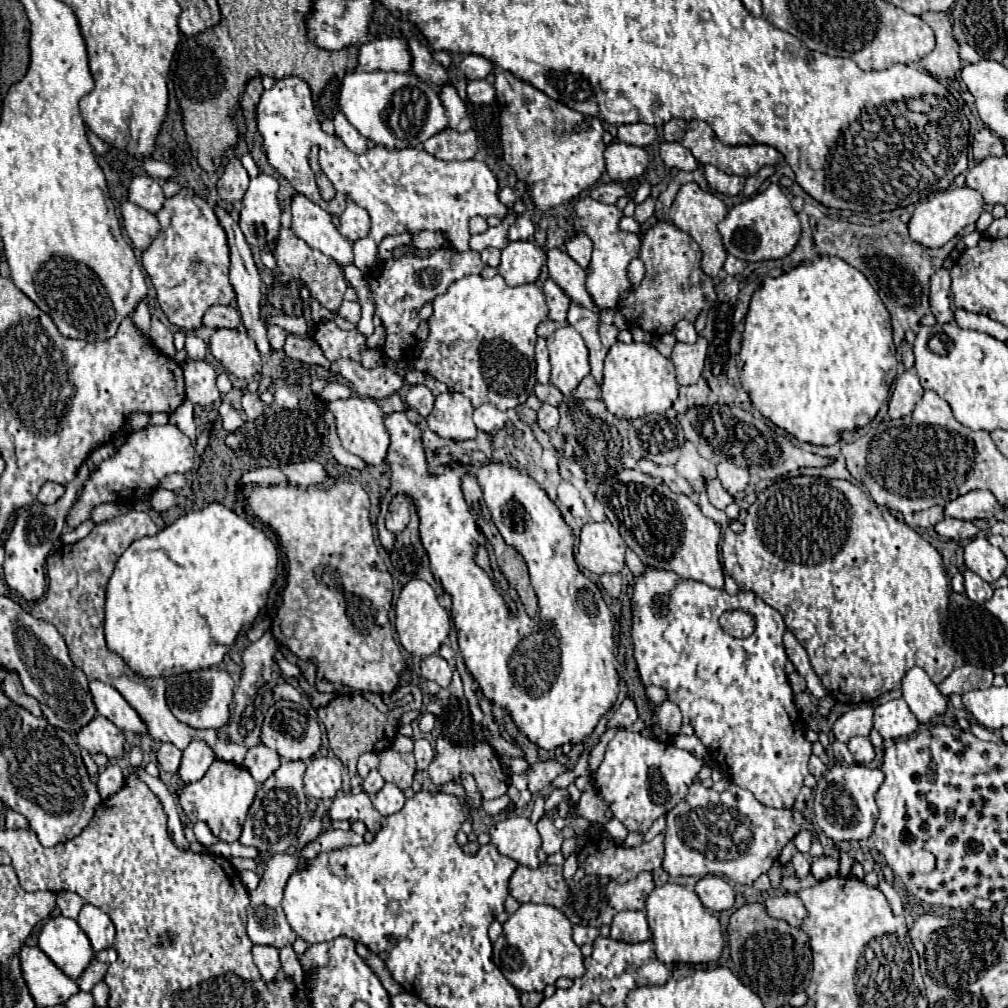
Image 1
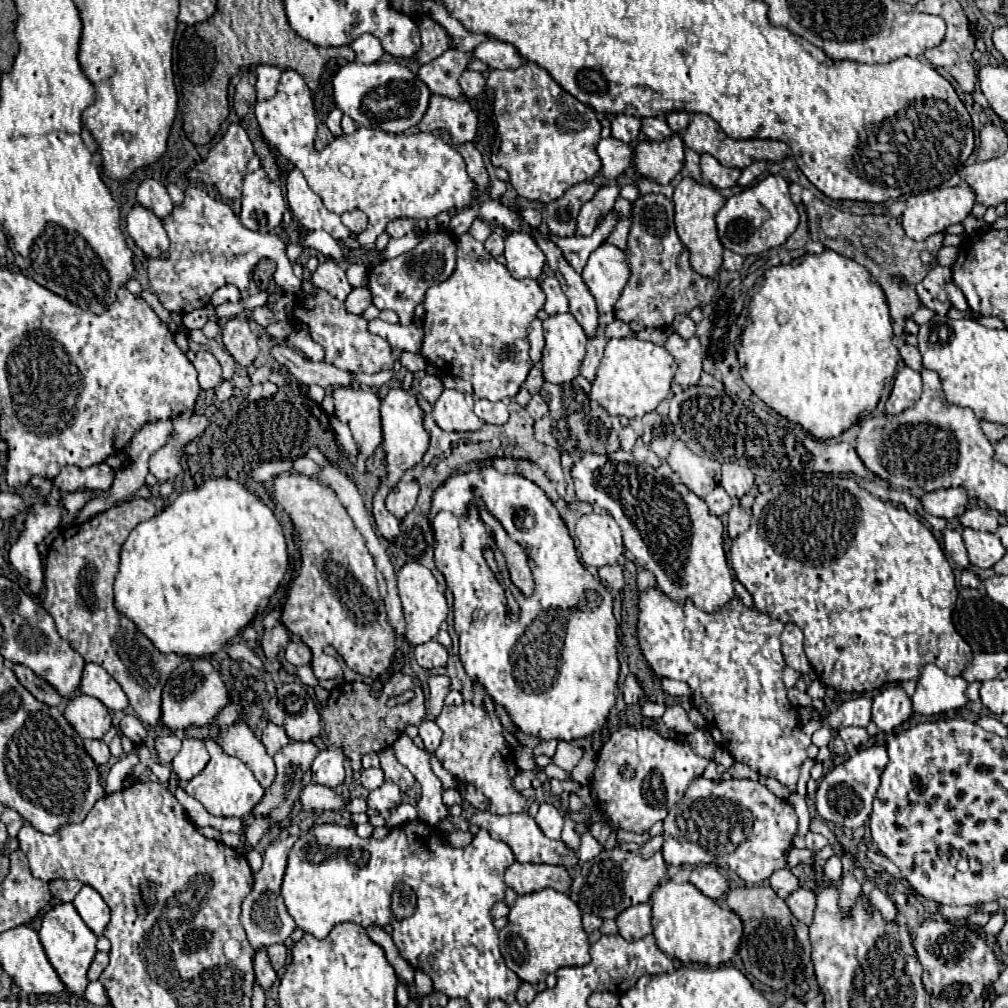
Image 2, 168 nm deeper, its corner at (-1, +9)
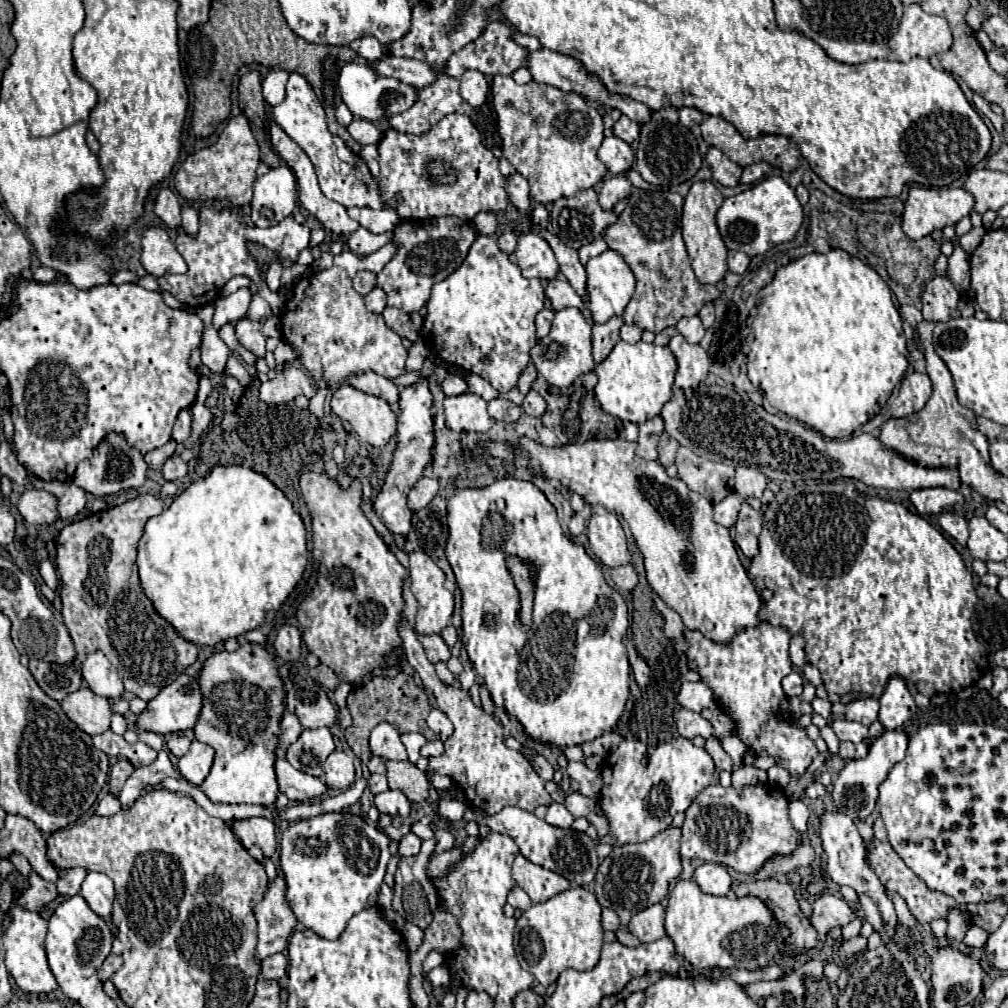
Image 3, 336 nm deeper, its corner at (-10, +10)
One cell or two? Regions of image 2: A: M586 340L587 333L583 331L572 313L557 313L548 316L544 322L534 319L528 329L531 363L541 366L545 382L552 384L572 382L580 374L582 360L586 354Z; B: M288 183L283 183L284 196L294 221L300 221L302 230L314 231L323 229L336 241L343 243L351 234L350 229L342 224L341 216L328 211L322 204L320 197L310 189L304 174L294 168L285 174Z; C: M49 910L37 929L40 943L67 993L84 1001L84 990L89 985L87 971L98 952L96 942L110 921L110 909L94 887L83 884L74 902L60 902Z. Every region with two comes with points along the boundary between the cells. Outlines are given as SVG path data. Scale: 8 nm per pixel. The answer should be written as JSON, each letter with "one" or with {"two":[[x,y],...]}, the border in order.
{"A":{"two":[[543,322],[544,343],[541,349],[539,364]]},"B":"one","C":{"two":[[73,902],[73,906],[83,922],[98,937]]}}

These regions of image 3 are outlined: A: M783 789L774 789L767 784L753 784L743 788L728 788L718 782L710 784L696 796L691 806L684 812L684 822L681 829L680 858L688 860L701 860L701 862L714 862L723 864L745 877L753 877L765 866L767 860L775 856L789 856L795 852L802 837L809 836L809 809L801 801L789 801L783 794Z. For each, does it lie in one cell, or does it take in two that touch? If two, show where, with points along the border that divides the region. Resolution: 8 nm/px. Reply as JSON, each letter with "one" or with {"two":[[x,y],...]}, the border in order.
{"A":{"two":[[790,802],[790,822],[802,836]]}}

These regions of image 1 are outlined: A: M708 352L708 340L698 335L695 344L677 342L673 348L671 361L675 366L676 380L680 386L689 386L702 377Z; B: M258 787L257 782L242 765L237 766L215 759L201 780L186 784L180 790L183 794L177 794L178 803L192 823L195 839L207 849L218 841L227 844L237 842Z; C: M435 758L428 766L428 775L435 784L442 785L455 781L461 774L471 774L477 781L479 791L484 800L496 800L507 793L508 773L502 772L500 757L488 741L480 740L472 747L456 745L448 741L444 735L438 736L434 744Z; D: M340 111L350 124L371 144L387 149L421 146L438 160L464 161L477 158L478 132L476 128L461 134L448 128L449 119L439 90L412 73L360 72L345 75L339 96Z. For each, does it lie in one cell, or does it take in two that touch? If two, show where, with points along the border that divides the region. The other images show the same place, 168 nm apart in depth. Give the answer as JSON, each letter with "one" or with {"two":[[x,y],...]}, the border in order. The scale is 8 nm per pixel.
{"A":"one","B":{"two":[[192,824],[196,821],[201,821],[218,840]]},"C":"one","D":{"two":[[447,128],[431,135],[421,145]]}}

